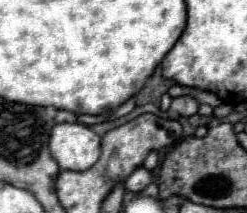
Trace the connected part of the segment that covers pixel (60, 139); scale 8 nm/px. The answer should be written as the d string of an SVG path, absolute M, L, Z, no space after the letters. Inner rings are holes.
M56 124L50 132L50 154L60 170L88 170L100 158L100 136L82 124Z

